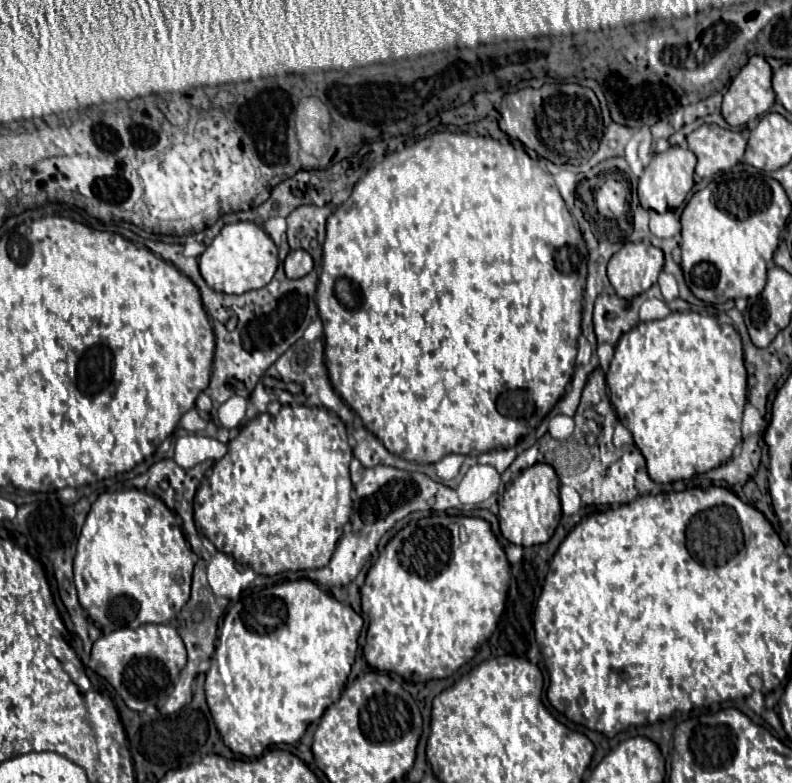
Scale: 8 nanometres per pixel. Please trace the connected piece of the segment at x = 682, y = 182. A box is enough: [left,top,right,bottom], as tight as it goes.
[637,146,697,212]

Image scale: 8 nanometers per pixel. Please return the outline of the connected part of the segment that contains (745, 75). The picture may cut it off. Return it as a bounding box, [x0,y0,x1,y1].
[723,56,773,126]

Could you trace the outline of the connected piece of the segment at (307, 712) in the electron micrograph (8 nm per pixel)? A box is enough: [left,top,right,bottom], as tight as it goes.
[205,580,363,756]

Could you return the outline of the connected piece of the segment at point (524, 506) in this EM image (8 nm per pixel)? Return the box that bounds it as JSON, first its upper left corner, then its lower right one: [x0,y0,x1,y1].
[499,464,561,546]

